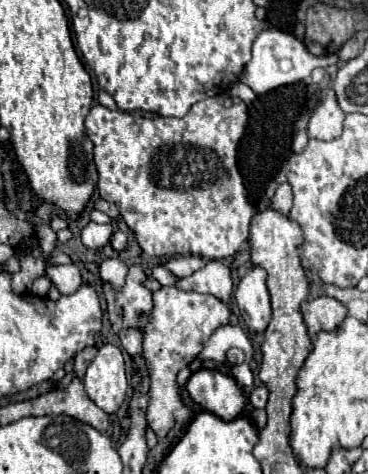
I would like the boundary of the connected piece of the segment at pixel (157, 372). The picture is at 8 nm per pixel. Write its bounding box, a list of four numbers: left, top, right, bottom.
[143,286,231,440]

